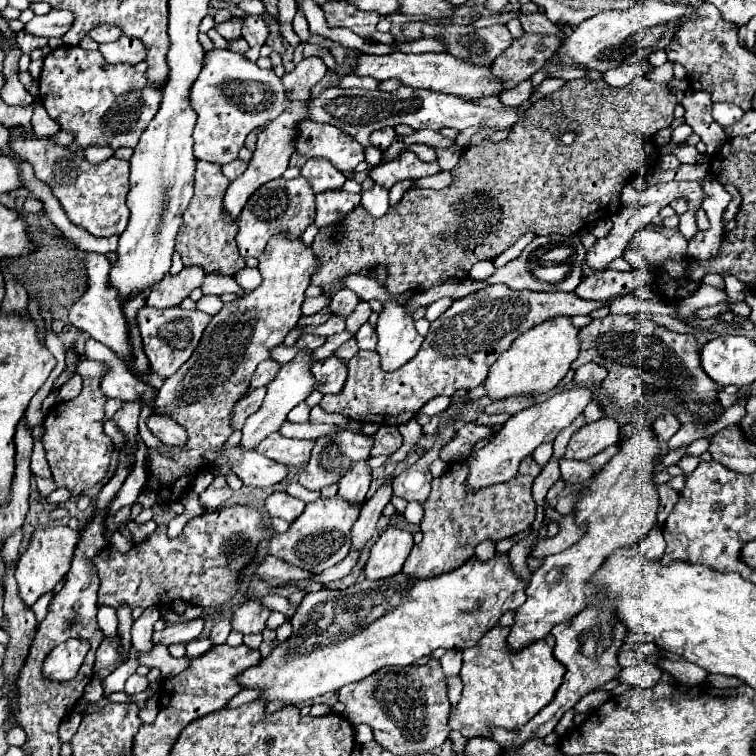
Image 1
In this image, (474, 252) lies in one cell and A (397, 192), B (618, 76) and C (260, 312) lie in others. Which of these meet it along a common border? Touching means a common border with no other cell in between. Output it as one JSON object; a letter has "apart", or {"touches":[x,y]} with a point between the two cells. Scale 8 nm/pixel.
{"A":{"touches":[401,198]},"B":{"touches":[624,85]},"C":{"touches":[316,260]}}

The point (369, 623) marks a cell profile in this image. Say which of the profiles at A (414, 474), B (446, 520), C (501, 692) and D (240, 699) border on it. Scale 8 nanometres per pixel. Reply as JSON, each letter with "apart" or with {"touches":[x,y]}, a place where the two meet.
{"A":"apart","B":{"touches":[436,575]},"C":{"touches":[481,638]},"D":{"touches":[252,688]}}

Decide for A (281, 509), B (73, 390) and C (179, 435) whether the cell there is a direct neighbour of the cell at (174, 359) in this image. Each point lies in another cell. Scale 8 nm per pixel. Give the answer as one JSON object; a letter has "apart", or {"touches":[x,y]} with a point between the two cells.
{"A":"apart","B":"apart","C":"apart"}

